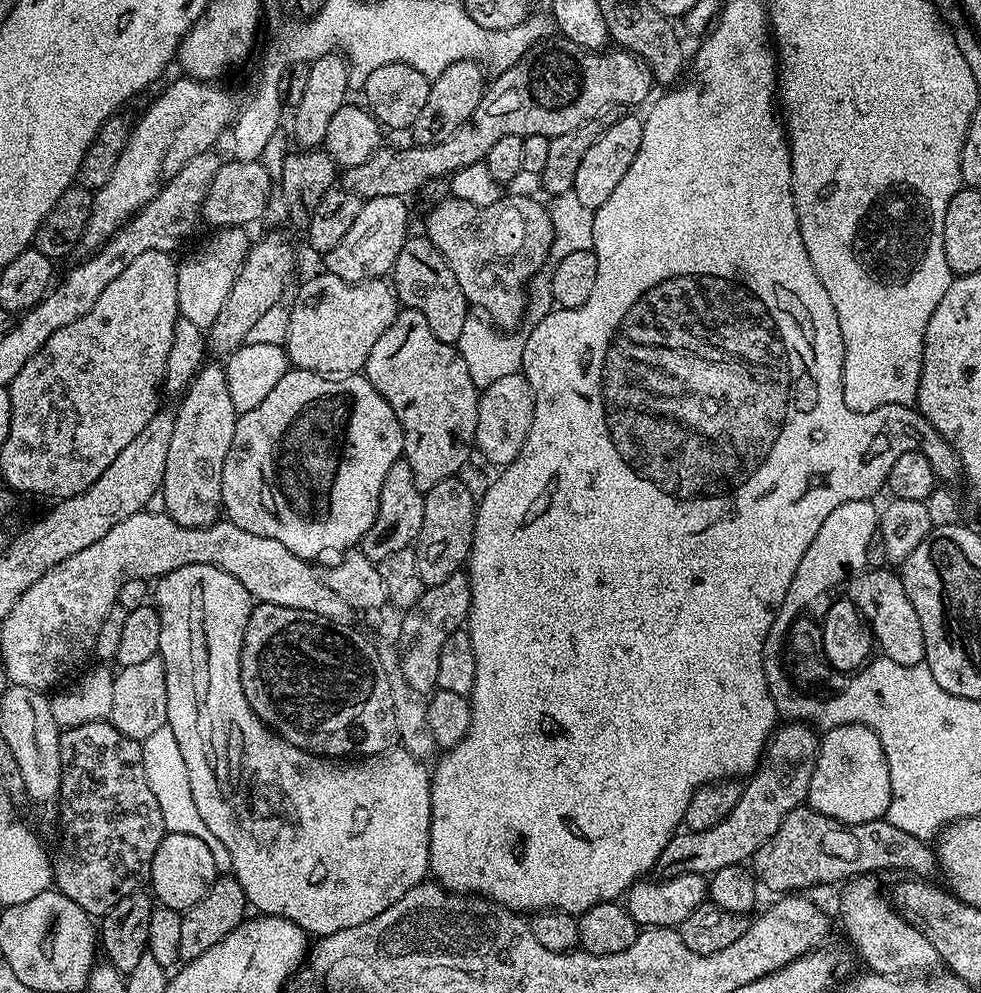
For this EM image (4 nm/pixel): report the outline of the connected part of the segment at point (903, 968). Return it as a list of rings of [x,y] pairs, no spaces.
[[[872,874],[849,879],[843,885],[844,893],[840,896],[840,920],[844,923],[844,932],[852,939],[857,954],[864,959],[864,964],[868,967],[865,969],[871,970],[879,976],[895,977],[899,977],[901,974],[928,974],[939,969],[942,961],[938,950],[934,950],[934,946],[930,946],[930,942],[926,942],[926,938],[922,938],[920,931],[914,926],[910,926],[910,922],[906,922],[906,918],[892,907],[891,899],[885,893],[884,896],[880,893],[880,884],[876,880],[879,879]]]

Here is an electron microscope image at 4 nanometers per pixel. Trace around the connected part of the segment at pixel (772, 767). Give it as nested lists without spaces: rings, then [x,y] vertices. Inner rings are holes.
[[[781,723],[769,736],[755,772],[747,777],[741,787],[734,810],[730,810],[730,814],[726,814],[726,818],[722,818],[722,822],[710,830],[677,831],[670,842],[666,842],[666,850],[658,854],[655,875],[662,880],[669,880],[678,874],[708,876],[722,870],[722,866],[751,861],[758,849],[772,837],[774,830],[782,826],[782,818],[807,801],[819,749],[820,736],[809,725]]]

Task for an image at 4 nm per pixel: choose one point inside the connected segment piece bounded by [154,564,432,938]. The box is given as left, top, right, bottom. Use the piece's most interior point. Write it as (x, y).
(326, 844)

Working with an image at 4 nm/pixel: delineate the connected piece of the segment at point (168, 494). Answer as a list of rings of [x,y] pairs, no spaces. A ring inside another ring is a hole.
[[[206,364],[200,369],[189,386],[187,392],[179,397],[180,406],[175,407],[174,438],[170,438],[170,450],[166,453],[166,470],[162,491],[165,496],[165,513],[178,526],[187,528],[205,528],[207,524],[215,524],[222,516],[222,466],[226,454],[230,450],[230,442],[234,442],[234,426],[237,412],[234,402],[230,402],[230,390],[226,386],[226,376],[221,365]]]

